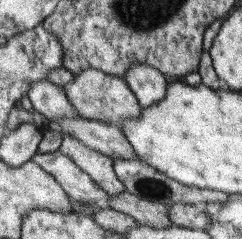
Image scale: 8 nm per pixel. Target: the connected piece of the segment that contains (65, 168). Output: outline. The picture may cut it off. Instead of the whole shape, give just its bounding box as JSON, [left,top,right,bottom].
[30,151,110,203]

